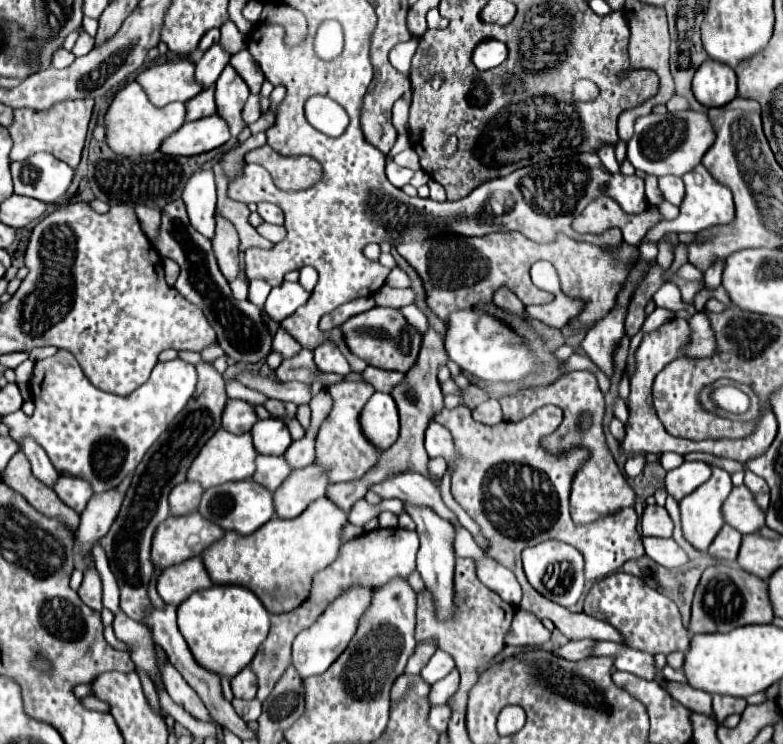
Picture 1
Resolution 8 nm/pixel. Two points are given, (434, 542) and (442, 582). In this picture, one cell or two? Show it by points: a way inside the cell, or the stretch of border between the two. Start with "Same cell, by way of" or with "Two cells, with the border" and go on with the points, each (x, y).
Same cell, by way of (440, 562)

